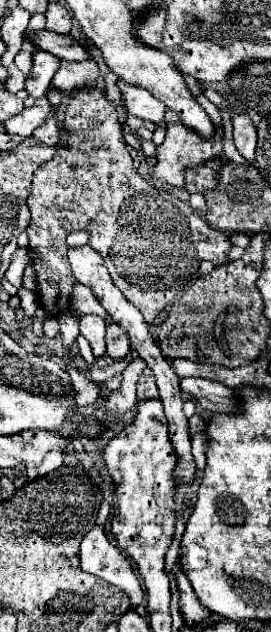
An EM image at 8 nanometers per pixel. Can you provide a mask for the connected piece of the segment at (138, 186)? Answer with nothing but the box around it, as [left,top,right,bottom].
[27,89,233,323]

